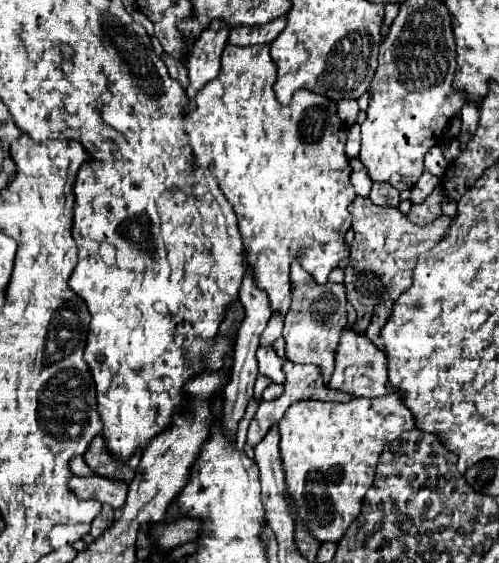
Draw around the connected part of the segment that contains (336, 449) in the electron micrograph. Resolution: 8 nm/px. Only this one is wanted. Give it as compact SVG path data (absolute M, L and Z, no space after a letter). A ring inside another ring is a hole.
M384 395L372 401L352 399L348 403L298 401L296 405L292 405L292 409L288 409L288 413L284 413L278 431L280 431L280 455L286 477L286 491L298 509L298 519L318 543L340 541L348 525L360 513L360 501L364 499L364 493L372 485L376 461L380 459L384 445L388 445L402 431L408 429L414 429L412 413L408 413L408 409L404 409L404 405L400 405L400 401L396 401L394 395Z

